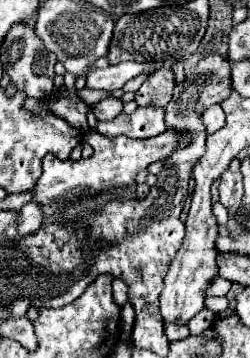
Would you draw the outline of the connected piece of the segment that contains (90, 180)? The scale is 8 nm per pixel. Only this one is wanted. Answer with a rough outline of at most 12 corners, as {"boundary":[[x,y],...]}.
{"boundary":[[94,131],[88,159],[42,159],[32,191],[46,221],[76,201],[132,185],[190,139],[110,139]]}

